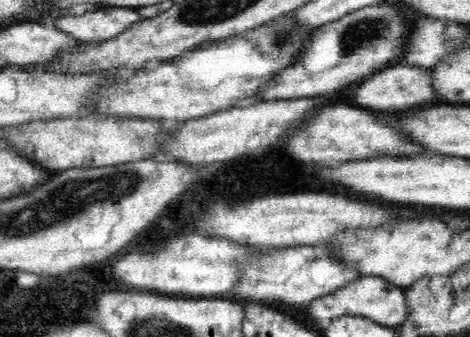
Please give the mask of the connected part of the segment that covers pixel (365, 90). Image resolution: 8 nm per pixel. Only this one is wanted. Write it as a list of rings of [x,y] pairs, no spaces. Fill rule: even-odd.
[[[409,65],[389,66],[389,68],[380,69],[376,74],[366,80],[362,79],[360,84],[356,84],[350,90],[350,96],[356,104],[360,106],[370,106],[370,108],[388,108],[388,110],[400,110],[400,108],[416,108],[416,104],[428,104],[430,100],[436,102],[438,93],[431,86],[431,75],[429,70],[424,70],[420,67],[412,67]]]

